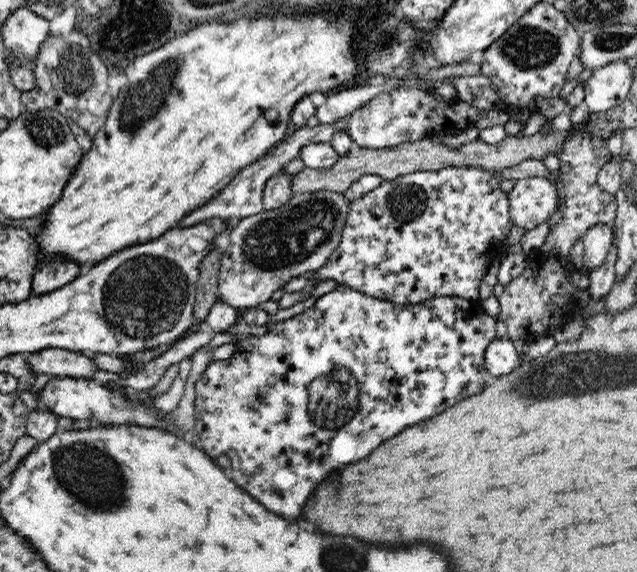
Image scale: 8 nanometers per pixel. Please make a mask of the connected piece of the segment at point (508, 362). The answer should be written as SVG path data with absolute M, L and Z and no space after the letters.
M507 336L492 340L486 346L484 362L488 376L500 376L512 371L518 364L513 340Z

